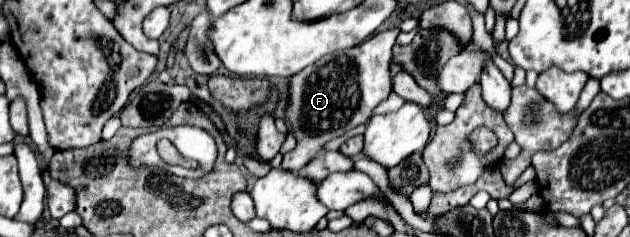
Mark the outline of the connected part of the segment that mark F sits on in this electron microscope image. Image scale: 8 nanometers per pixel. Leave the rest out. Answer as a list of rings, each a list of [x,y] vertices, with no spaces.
[[[399,29],[379,31],[367,41],[347,51],[329,53],[317,63],[305,67],[299,75],[291,77],[291,99],[287,107],[287,121],[291,133],[297,135],[297,147],[283,155],[281,169],[297,173],[307,165],[327,141],[347,135],[361,123],[367,123],[373,115],[373,109],[385,101],[391,93],[391,49]]]

